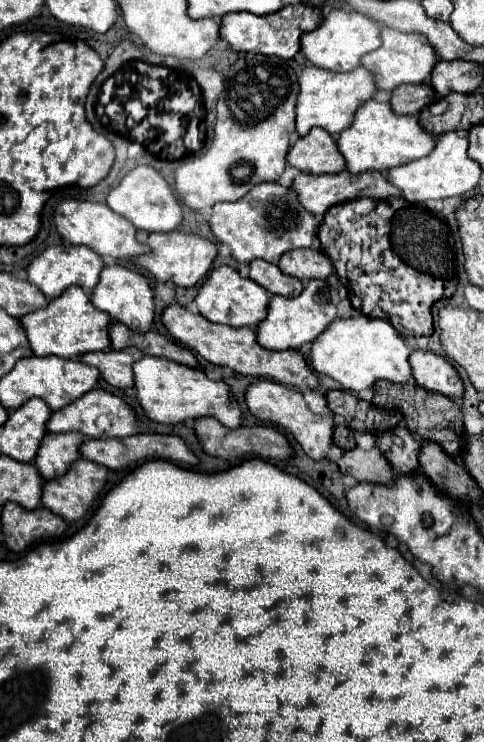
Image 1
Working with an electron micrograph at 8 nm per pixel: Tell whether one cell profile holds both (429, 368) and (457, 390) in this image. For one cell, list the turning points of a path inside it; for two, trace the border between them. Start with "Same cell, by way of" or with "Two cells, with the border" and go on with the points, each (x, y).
Same cell, by way of (449, 388)

